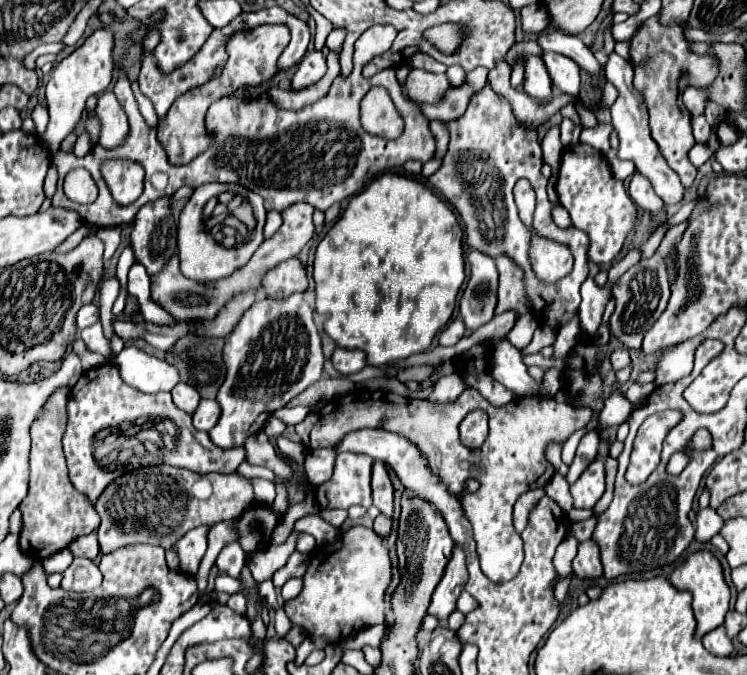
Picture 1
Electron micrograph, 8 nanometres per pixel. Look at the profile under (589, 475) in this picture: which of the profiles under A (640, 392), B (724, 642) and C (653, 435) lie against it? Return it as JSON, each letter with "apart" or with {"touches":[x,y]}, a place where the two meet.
{"A":"apart","B":"apart","C":"apart"}

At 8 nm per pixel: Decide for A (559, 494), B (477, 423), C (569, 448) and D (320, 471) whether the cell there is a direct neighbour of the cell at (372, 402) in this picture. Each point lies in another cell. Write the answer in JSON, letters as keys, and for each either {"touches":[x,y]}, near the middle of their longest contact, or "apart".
{"A":{"touches":[549,480]},"B":{"touches":[487,428]},"C":{"touches":[572,433]},"D":{"touches":[320,447]}}

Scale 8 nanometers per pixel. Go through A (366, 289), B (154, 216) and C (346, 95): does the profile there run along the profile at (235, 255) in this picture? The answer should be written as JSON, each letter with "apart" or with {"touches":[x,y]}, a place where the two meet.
{"A":"apart","B":{"touches":[177,238]},"C":{"touches":[240,184]}}

